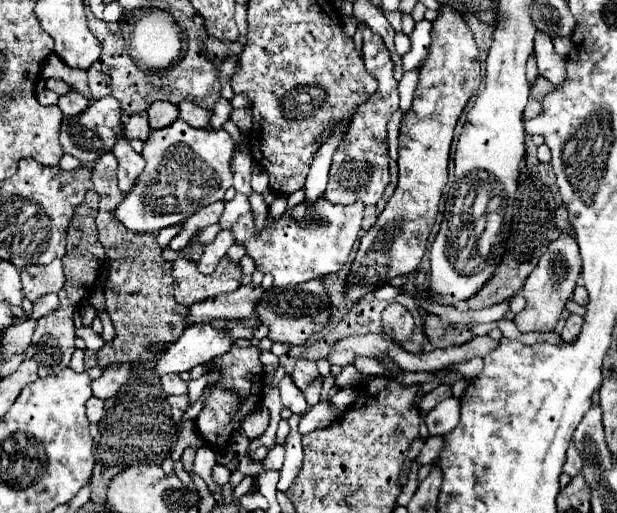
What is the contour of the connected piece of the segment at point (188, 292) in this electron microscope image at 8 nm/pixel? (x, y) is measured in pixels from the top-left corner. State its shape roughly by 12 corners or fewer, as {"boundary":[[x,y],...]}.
{"boundary":[[223,258],[209,276],[173,262],[175,300],[191,306],[241,286],[241,266]]}

